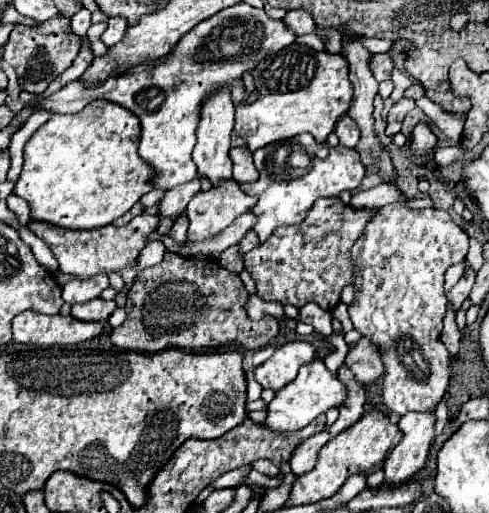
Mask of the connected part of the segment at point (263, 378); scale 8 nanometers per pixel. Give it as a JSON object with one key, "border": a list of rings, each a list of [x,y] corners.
{"border":[[[287,342],[275,350],[275,354],[255,368],[255,380],[263,388],[279,390],[295,380],[299,368],[315,360],[315,348],[309,342]]]}

